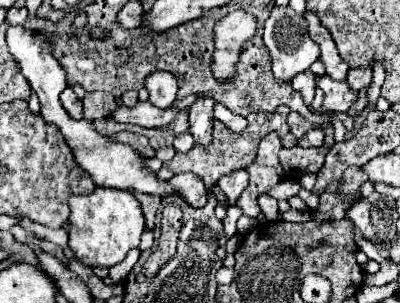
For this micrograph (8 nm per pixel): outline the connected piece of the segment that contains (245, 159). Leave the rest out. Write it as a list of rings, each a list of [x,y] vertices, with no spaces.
[[[277,107],[275,113],[251,113],[247,115],[249,125],[247,125],[245,131],[241,131],[241,133],[231,133],[221,121],[215,121],[215,123],[213,123],[213,141],[209,143],[209,147],[193,145],[187,153],[175,153],[175,157],[173,157],[171,161],[167,161],[165,165],[167,165],[173,173],[191,171],[191,173],[199,175],[199,177],[205,181],[205,185],[211,189],[211,187],[213,187],[213,181],[217,181],[219,177],[229,175],[231,171],[245,169],[247,165],[251,165],[253,159],[255,159],[259,141],[261,141],[265,135],[269,135],[271,131],[278,133],[283,147],[290,148],[297,146],[297,139],[289,133],[289,125],[287,125],[287,115],[289,115],[289,111],[291,111],[289,107]]]

